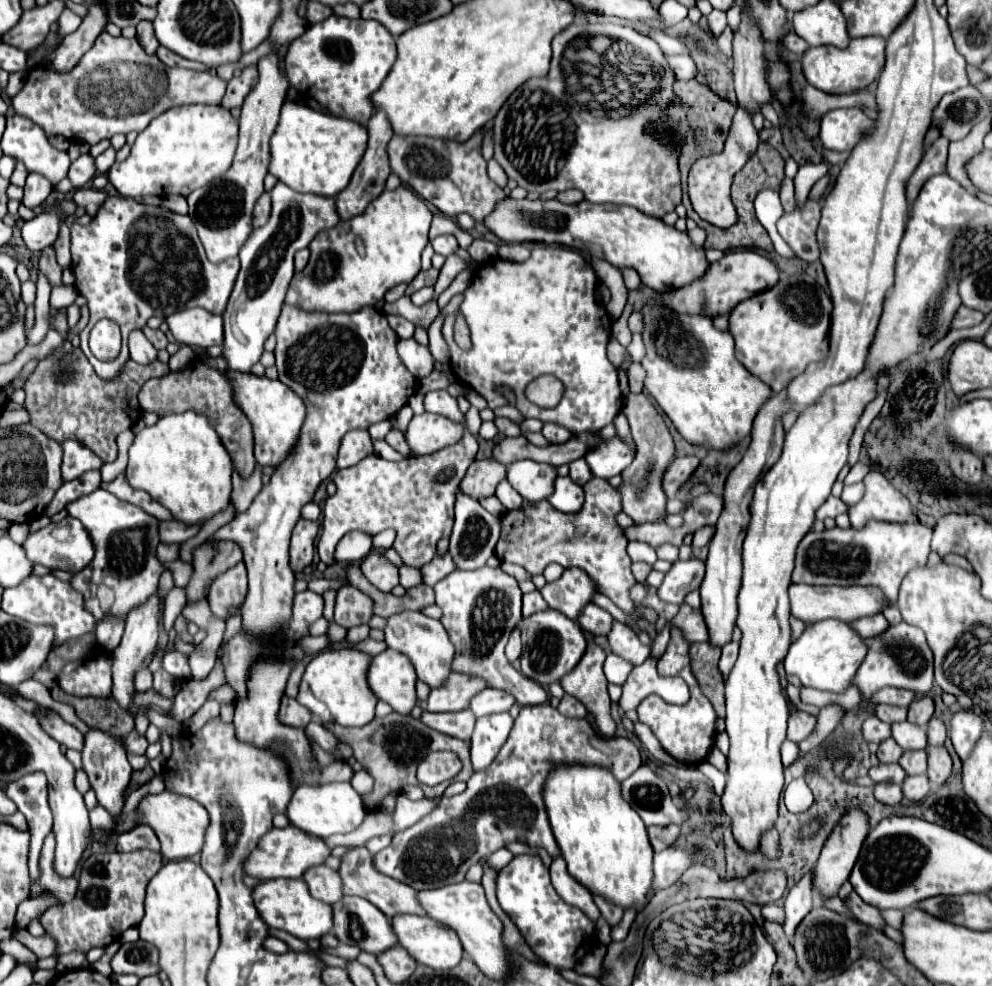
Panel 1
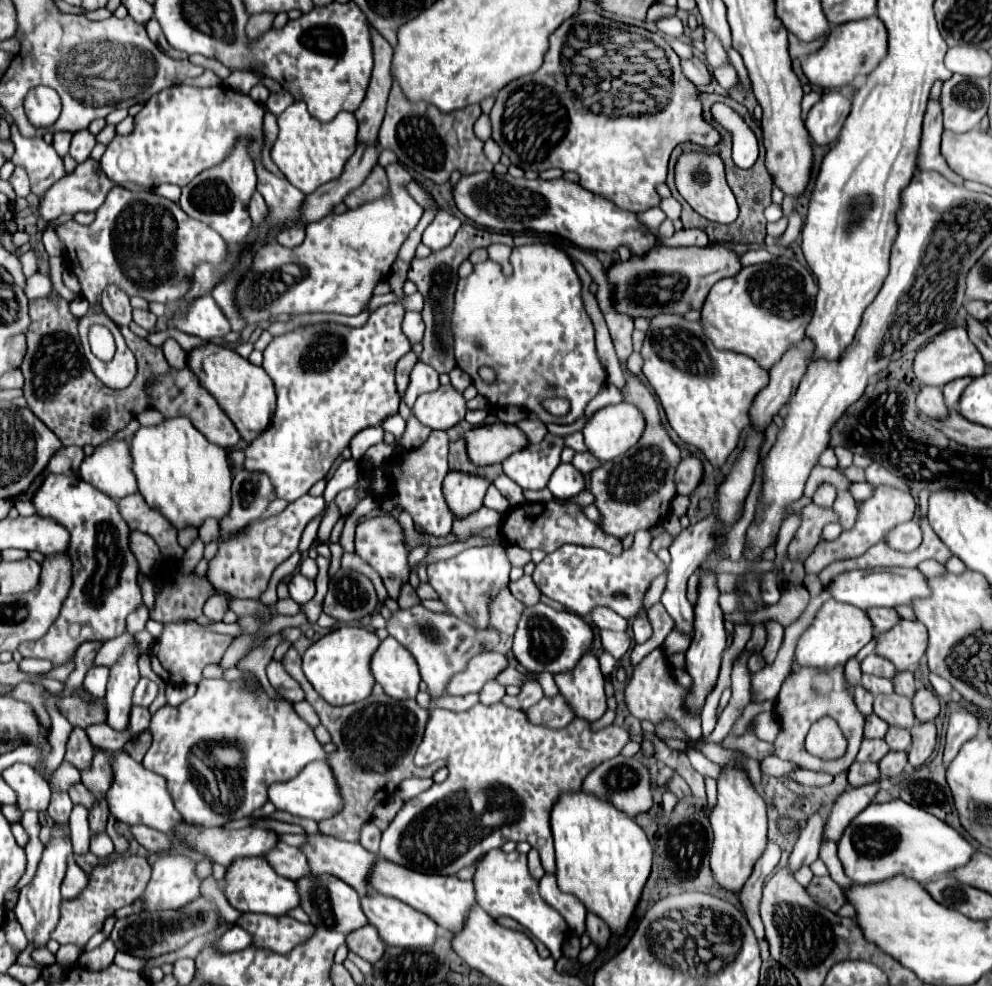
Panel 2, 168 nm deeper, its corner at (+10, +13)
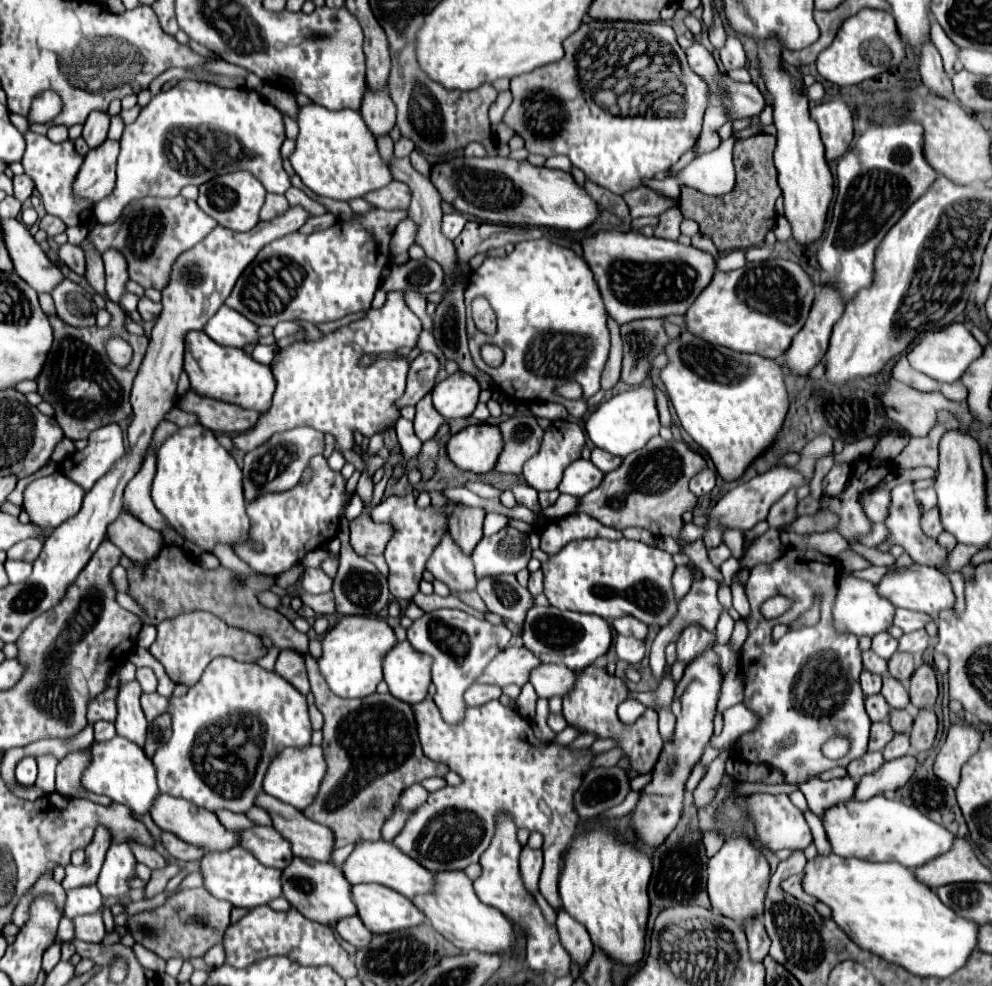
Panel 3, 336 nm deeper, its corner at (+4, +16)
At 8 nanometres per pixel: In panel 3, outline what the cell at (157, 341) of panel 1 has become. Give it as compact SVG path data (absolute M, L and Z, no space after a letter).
M140 298L138 312L140 312L142 320L156 320L160 316L160 312L162 312L162 304L160 302L152 302L150 298Z

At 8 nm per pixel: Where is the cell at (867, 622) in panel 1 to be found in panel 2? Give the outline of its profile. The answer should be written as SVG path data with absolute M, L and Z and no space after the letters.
M872 607L868 609L868 615L876 631L890 631L900 621L900 615L894 609L886 609L886 607Z

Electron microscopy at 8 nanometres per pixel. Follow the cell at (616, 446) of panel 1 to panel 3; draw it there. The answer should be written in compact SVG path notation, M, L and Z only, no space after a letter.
M652 386L632 388L612 396L610 400L602 402L594 410L594 414L586 420L586 434L594 442L594 446L620 458L644 448L644 444L650 438L658 436L658 430L660 430L660 422L658 422L658 410L656 410Z

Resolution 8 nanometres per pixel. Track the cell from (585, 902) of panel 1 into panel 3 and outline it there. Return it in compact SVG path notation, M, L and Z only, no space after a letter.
M560 906L556 910L556 926L558 926L560 940L562 940L564 948L570 952L572 960L576 960L578 964L588 962L592 956L592 940L590 940L588 930L584 928L584 924L574 920L566 912L566 908Z

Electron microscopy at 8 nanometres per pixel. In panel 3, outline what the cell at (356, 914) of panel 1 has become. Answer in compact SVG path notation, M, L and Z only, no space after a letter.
M294 858L292 864L282 872L282 890L286 900L306 918L320 924L336 924L342 918L350 918L356 914L356 904L350 898L352 886L344 880L344 872L340 866L316 860Z

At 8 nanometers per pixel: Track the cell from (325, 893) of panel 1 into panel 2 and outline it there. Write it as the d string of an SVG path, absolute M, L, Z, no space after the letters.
M276 843L266 855L264 859L276 869L276 873L280 873L282 877L288 879L300 879L304 875L310 875L308 871L308 861L304 857L304 853L298 847L290 847L286 843Z

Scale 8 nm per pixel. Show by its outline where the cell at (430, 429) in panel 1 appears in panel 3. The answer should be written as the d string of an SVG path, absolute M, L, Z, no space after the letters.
M458 370L456 374L436 384L436 388L432 390L432 404L446 420L466 418L474 412L478 394L480 386L476 378Z

